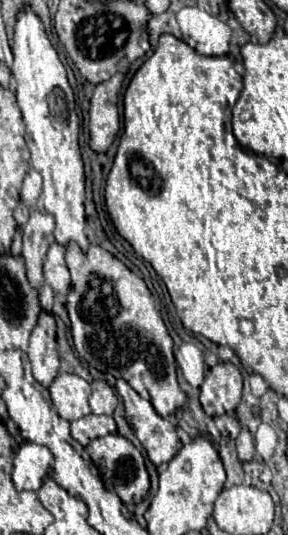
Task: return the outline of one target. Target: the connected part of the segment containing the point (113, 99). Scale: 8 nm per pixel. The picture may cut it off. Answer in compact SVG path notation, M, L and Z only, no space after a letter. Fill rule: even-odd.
M117 72L111 80L101 82L91 96L89 146L95 152L107 152L107 148L113 144L121 128L119 110L117 110L117 98L119 98L121 84L123 84L123 74Z

